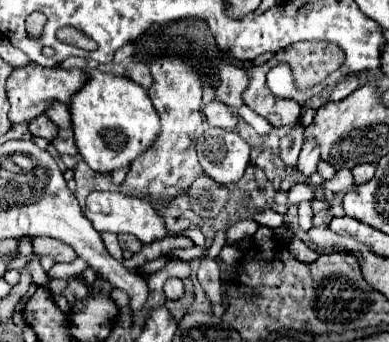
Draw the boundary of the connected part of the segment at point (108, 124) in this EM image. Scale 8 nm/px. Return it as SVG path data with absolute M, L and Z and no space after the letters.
M92 69L88 71L84 87L72 95L68 107L76 149L88 167L98 173L110 173L118 167L130 165L160 133L160 119L146 89L128 77Z

